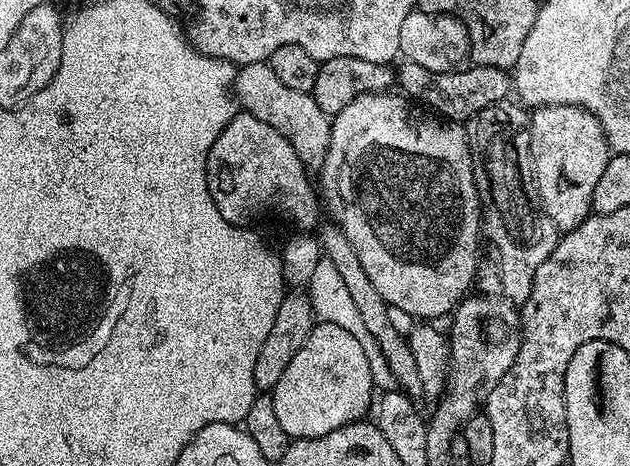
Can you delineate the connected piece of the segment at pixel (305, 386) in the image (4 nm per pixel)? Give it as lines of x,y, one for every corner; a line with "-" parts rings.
323,322
314,326
309,340
301,344
297,356
289,360
289,368
285,368
281,380
270,391
277,420
285,428
288,439
325,436
325,432
366,419
377,390
370,360
369,350
344,328

